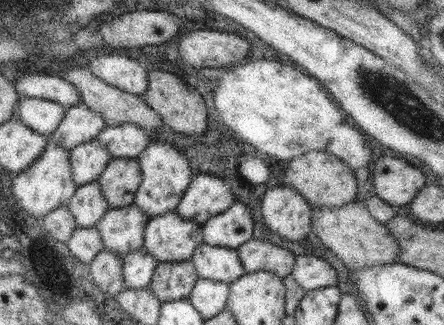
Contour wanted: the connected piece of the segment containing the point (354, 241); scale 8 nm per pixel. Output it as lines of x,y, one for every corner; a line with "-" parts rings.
356,200
341,207
318,208
317,214
312,216
313,241
323,243
323,247
333,251
351,271
401,261
401,247
397,239
391,235
385,224
379,223
369,213
364,202

